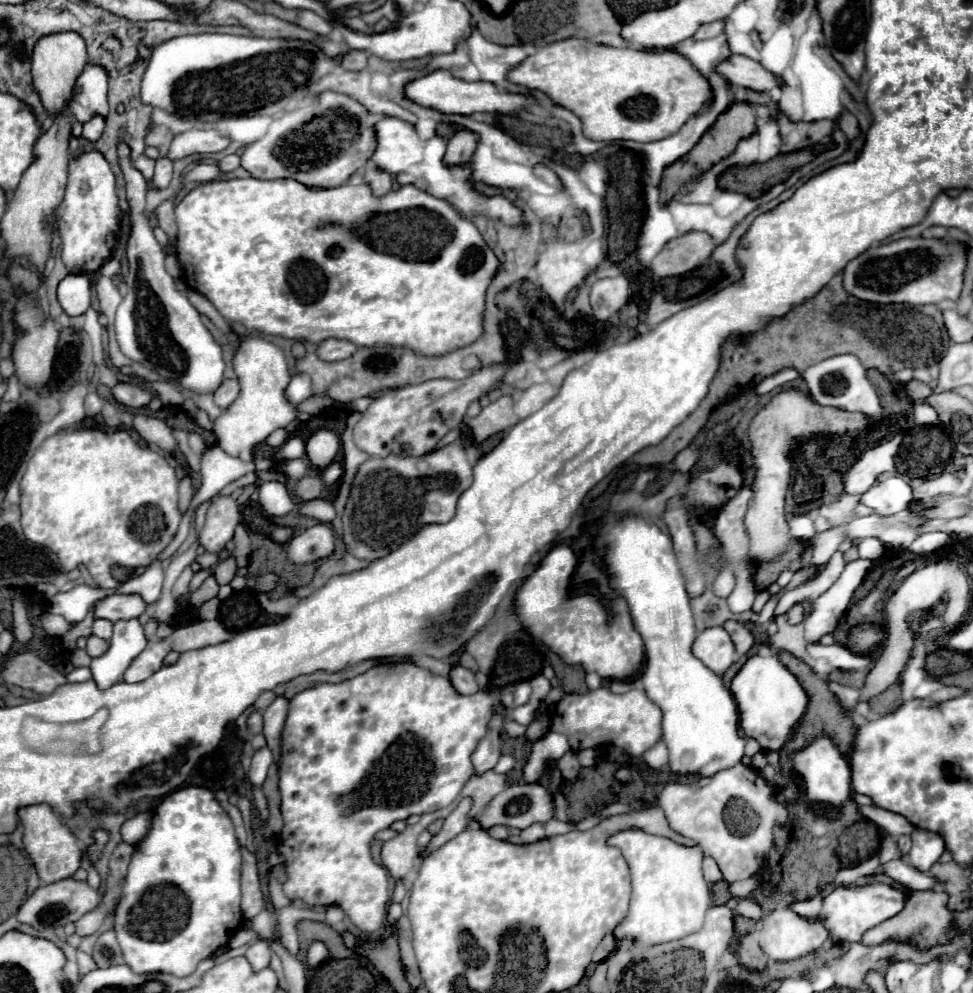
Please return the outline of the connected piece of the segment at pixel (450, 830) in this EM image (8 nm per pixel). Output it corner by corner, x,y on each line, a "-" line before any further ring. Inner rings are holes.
464,798
464,800
458,804
458,808
444,820
442,830
440,830
436,836
432,836
430,844
420,852
422,858
426,858
428,854
436,852
436,848
444,846
444,844
446,844
448,840
452,840
456,834
460,834
462,830
466,830
466,826
468,826
468,810
470,810
470,804
472,804
470,798

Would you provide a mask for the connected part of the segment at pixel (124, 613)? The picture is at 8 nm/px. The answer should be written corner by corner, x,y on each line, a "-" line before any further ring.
112,594
102,600
98,600
92,606
94,618
104,618
110,622
116,620
128,620
128,618
138,618
140,614
146,612
146,602
136,596
136,594

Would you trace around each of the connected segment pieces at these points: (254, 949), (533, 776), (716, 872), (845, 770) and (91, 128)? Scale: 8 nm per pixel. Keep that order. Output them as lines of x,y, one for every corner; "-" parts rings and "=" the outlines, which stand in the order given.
256,942
256,944
248,946
248,950
246,950
244,956
252,964
252,970
260,972
262,968
268,968
272,954
270,954
270,948
266,946
266,942
=
546,732
540,740
534,742
532,752
524,764
524,782
538,782
546,762
560,760
570,750
564,734
=
706,860
704,862
704,876
706,876
708,882
722,880
722,872
720,872
720,868
718,868
718,864
714,860
=
828,736
812,742
806,750
796,752
794,756
794,770
804,780
802,800
808,802
822,802
830,806
840,806
850,798
850,764
848,760
836,750
=
94,116
90,122
84,124
82,136
84,136
86,140
90,140
90,142
96,142
96,140
102,136
102,132
104,132
104,118

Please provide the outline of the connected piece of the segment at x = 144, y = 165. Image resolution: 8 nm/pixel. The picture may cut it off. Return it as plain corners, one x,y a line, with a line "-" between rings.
140,156
140,158
134,160
134,164
136,164
136,170
140,170
146,180
152,180
152,174
154,174
154,160
150,160
150,158
146,158
146,156

